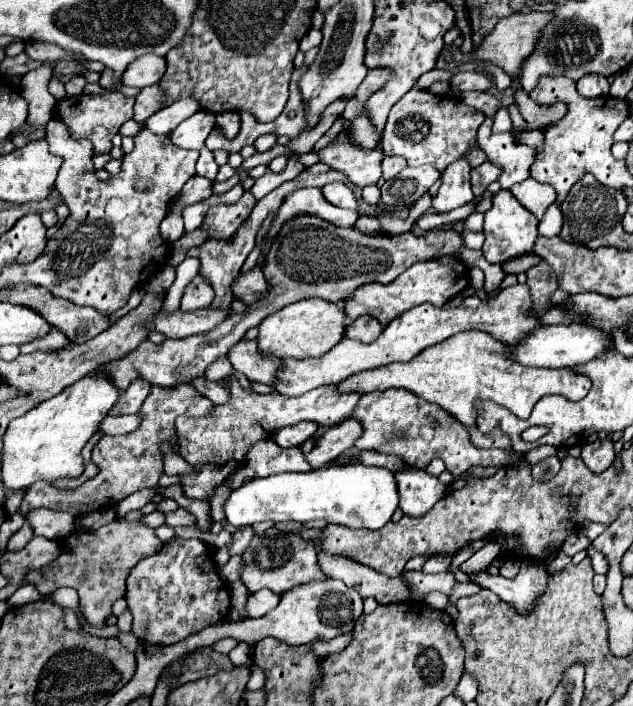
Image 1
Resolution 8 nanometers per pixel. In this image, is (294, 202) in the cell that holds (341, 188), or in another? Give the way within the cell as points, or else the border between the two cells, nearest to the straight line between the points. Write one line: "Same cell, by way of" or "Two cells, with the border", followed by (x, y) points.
Two cells, with the border (320, 188), (321, 193), (323, 193), (323, 197), (325, 197), (325, 199), (327, 199), (329, 203), (335, 205), (335, 207), (357, 210)

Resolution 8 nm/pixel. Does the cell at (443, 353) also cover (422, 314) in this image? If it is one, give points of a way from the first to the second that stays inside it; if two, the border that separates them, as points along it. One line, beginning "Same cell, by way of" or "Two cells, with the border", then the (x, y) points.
Two cells, with the border (388, 365), (396, 362), (411, 361), (423, 349), (442, 343), (456, 334), (470, 332), (470, 330), (488, 333), (488, 336), (496, 340)

